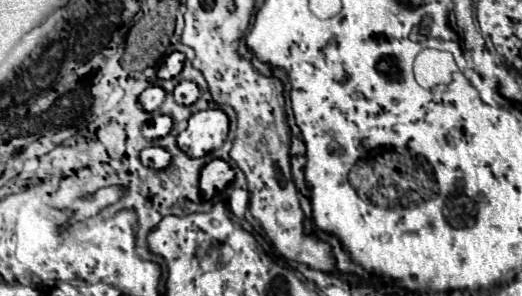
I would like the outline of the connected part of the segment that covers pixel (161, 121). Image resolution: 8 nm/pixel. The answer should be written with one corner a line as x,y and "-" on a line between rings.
167,115
149,119
142,128
142,134
146,139
159,139
166,136
172,129
173,121

